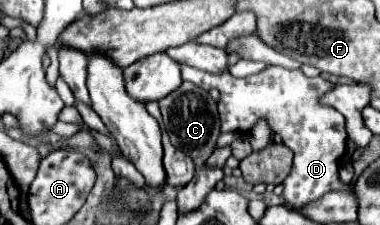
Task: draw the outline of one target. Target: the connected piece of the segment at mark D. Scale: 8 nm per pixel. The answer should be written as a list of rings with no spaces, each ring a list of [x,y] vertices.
[[[182,65],[182,79],[198,87],[216,87],[220,91],[218,113],[222,133],[236,131],[246,135],[260,119],[268,119],[268,127],[272,127],[282,143],[294,153],[294,167],[284,181],[282,193],[286,203],[302,207],[320,199],[328,191],[348,191],[348,185],[338,179],[338,165],[346,153],[346,119],[334,107],[320,103],[322,95],[334,87],[330,81],[322,77],[308,79],[300,69],[290,71],[284,67],[266,67],[256,75],[236,79],[226,71],[212,75],[188,65]]]

